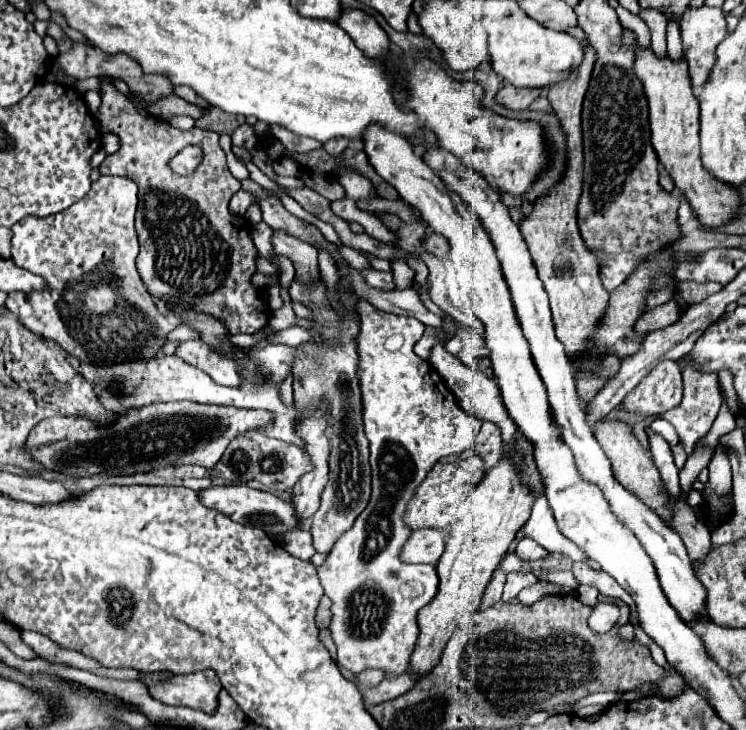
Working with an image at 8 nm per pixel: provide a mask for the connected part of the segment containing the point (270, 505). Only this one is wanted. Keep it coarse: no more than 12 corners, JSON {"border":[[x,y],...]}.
{"border":[[246,484],[198,496],[230,520],[286,534],[302,528],[294,506]]}

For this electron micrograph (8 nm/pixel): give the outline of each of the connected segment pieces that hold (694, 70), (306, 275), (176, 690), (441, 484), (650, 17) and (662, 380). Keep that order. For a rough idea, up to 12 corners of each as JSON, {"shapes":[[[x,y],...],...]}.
{"shapes":[[[688,8],[682,44],[692,88],[702,88],[728,36],[720,8]],[[274,232],[274,250],[292,260],[296,280],[314,284],[318,254],[310,244]],[[214,670],[178,674],[160,682],[140,678],[162,704],[214,714]],[[478,456],[434,464],[406,506],[412,530],[448,528],[482,482]],[[640,10],[652,32],[652,52],[666,58],[666,20],[660,12]],[[660,362],[624,408],[662,414],[682,400],[680,368]]]}

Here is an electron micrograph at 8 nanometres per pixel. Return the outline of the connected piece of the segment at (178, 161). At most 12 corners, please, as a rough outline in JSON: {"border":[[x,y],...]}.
{"border":[[186,146],[170,160],[170,168],[188,176],[204,154],[200,146]]}

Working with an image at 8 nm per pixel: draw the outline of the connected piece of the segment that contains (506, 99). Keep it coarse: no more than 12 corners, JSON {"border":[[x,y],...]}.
{"border":[[506,84],[496,102],[508,110],[524,110],[540,90],[518,90]]}

